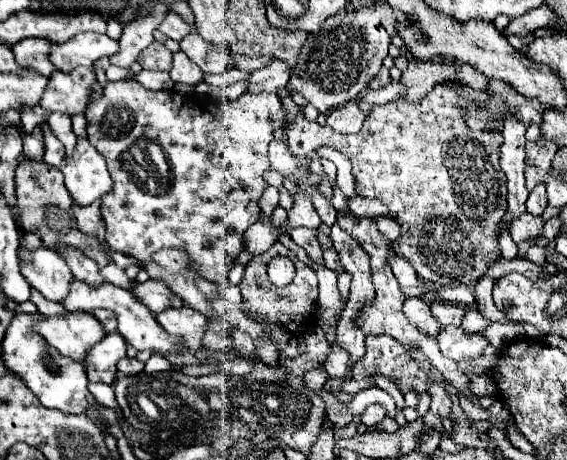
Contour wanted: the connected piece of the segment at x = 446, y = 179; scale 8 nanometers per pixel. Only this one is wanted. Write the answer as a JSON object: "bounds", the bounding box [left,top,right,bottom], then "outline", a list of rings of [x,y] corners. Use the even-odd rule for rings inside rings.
{"bounds":[282,81,506,285],"outline":[[[444,81],[434,85],[434,89],[420,101],[396,99],[386,105],[372,105],[362,131],[354,135],[340,135],[328,125],[322,127],[316,121],[308,121],[290,97],[282,99],[288,113],[286,143],[292,155],[304,159],[320,147],[330,147],[346,155],[352,163],[356,193],[360,197],[380,199],[390,209],[390,215],[404,227],[402,237],[392,243],[396,255],[406,259],[422,279],[438,285],[468,285],[486,273],[488,265],[500,257],[498,219],[506,213],[506,177],[498,163],[502,133],[472,131],[466,125],[466,109],[460,107],[460,99],[482,105],[490,99],[490,95],[488,91],[474,91],[466,85]]]}

